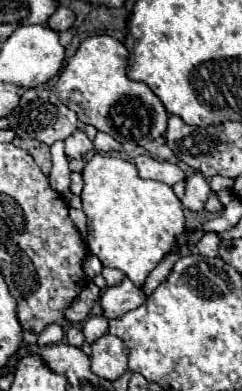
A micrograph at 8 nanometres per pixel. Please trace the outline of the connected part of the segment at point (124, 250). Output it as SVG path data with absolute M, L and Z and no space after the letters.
M95 154L83 170L83 212L87 214L87 246L103 266L121 270L135 286L143 286L149 272L165 258L173 248L177 236L185 232L185 218L179 198L173 188L143 180L137 174L135 164Z

